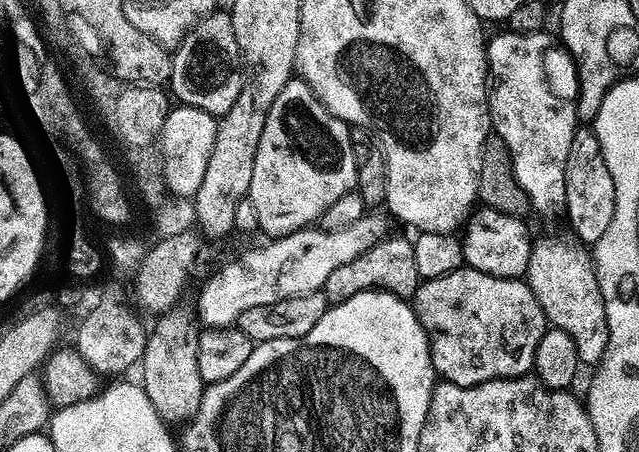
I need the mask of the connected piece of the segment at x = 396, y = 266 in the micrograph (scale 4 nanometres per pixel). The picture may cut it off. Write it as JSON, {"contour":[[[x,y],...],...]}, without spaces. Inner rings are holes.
{"contour":[[[387,237],[360,257],[348,261],[348,265],[340,265],[340,269],[334,270],[328,276],[324,294],[331,304],[343,303],[356,297],[356,293],[365,291],[387,291],[410,301],[414,298],[419,282],[413,242],[409,238],[406,240]]]}

